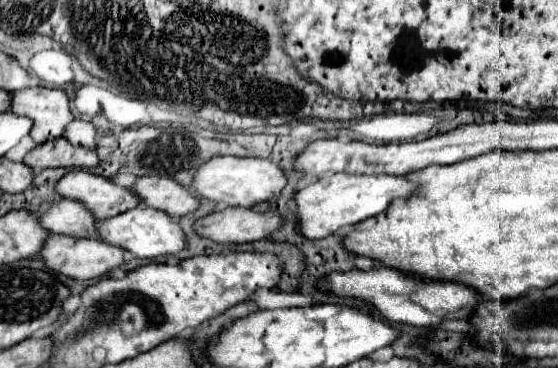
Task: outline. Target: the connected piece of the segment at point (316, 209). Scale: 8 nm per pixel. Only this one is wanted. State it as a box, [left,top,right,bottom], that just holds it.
[295,174,417,238]

